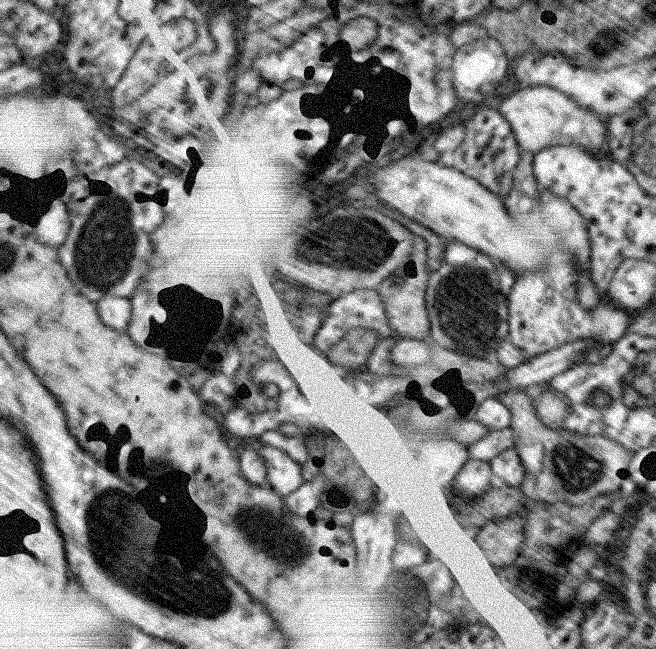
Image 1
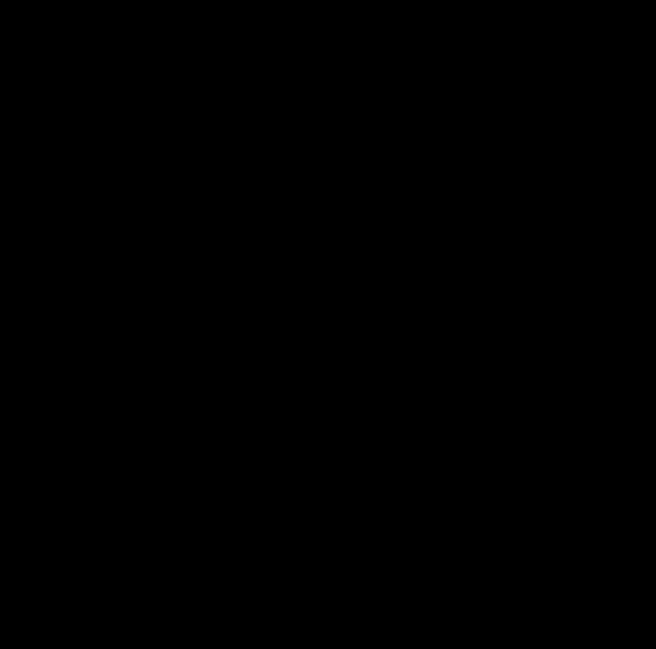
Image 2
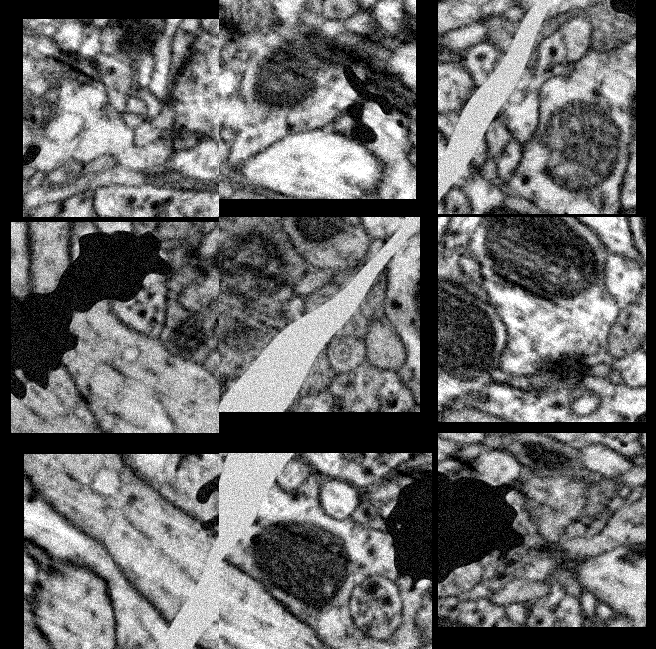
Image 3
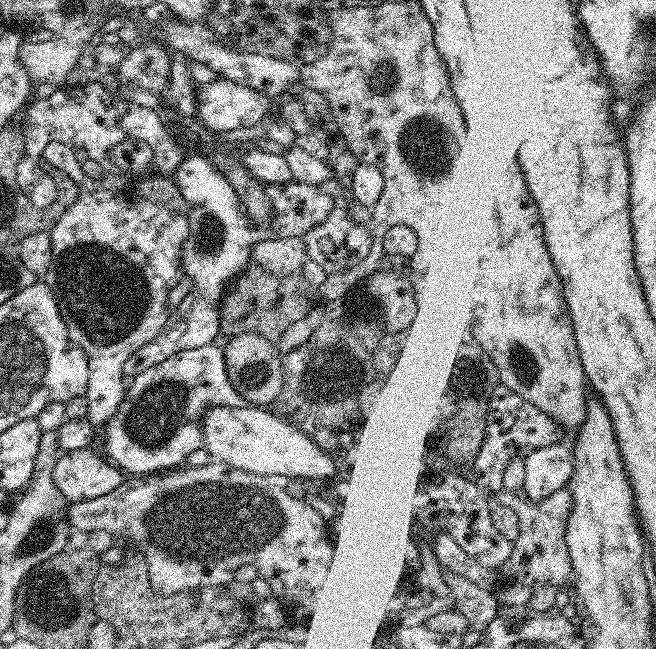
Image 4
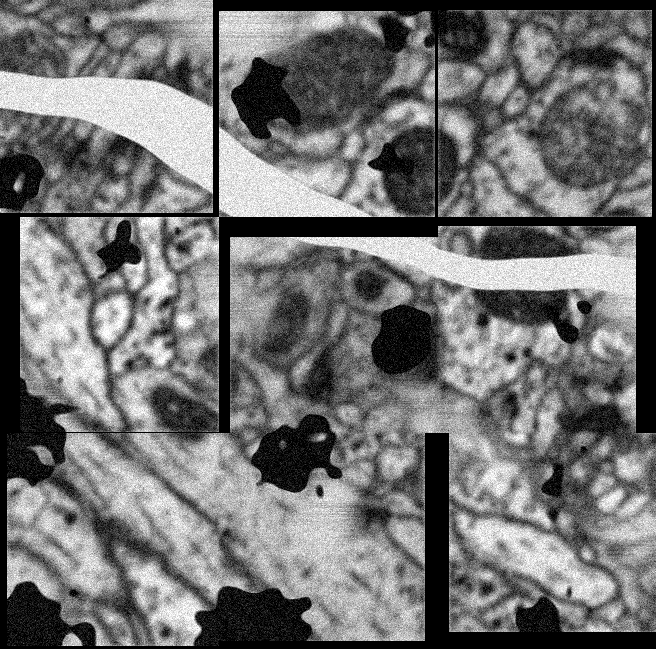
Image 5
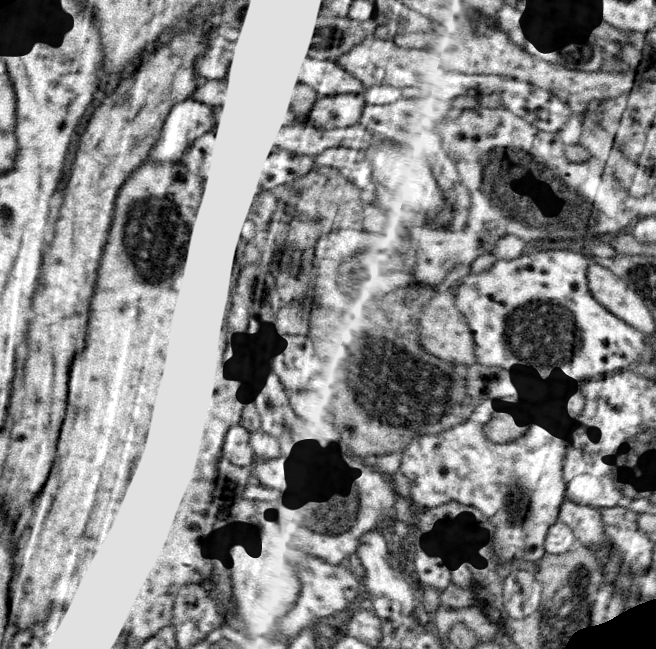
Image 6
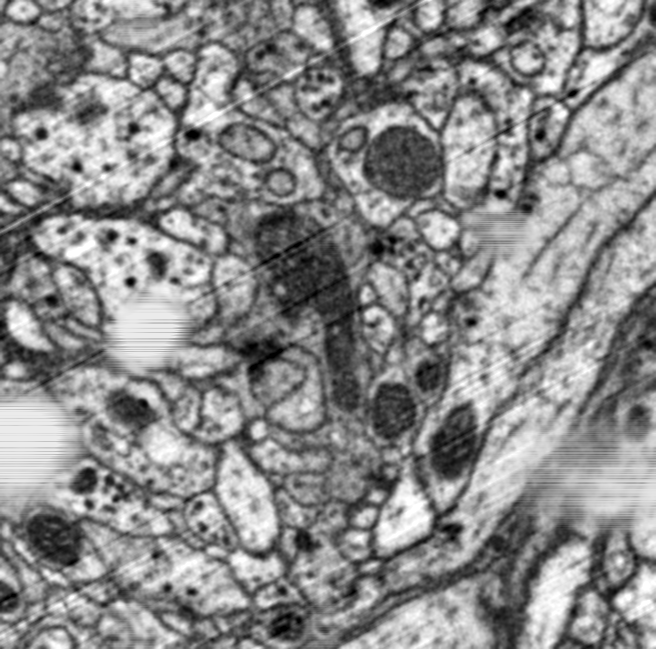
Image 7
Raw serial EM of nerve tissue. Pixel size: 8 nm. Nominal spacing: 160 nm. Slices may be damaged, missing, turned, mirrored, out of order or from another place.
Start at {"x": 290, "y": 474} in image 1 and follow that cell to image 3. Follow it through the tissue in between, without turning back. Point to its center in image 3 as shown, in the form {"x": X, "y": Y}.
{"x": 341, "y": 500}

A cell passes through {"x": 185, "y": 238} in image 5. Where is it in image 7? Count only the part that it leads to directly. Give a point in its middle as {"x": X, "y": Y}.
{"x": 300, "y": 516}

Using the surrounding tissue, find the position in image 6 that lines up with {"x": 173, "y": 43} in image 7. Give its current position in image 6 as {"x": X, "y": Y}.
{"x": 577, "y": 552}

